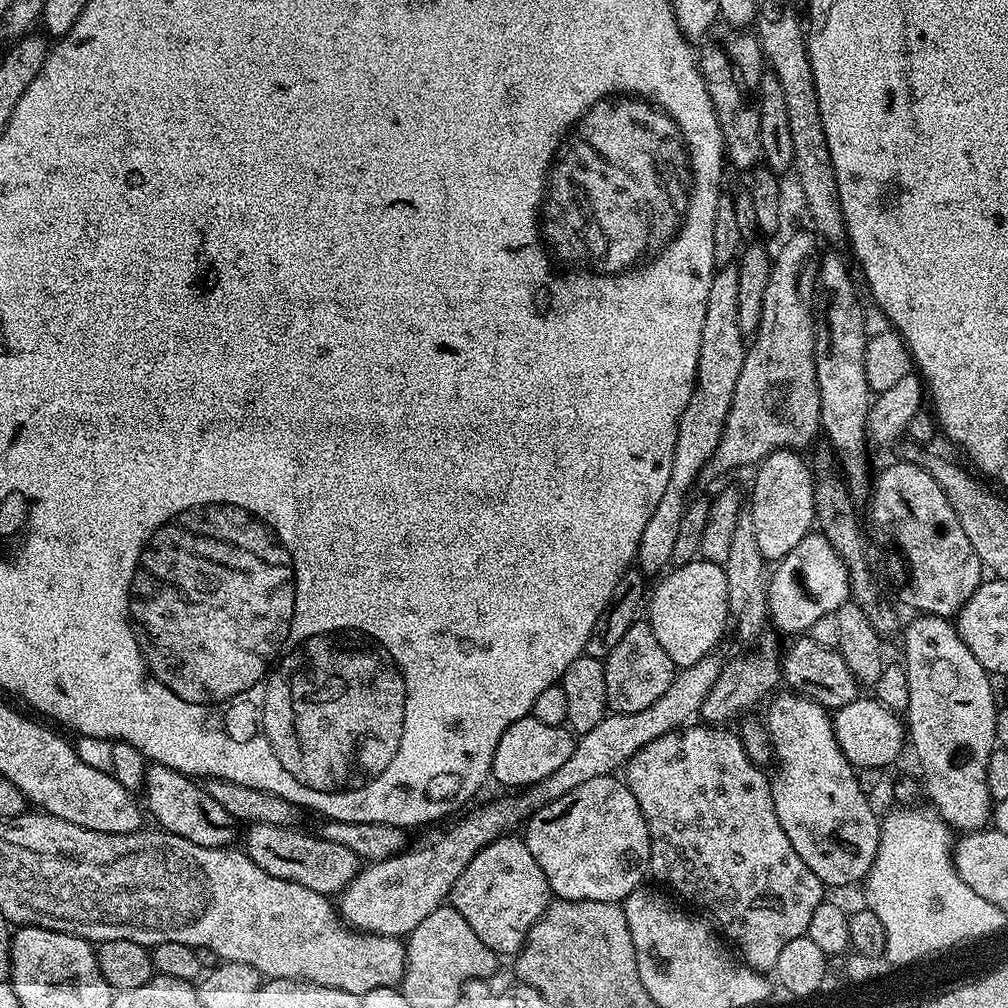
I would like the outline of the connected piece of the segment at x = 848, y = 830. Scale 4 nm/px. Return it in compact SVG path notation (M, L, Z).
M791 690L775 696L771 697L772 705L768 708L766 731L772 739L776 768L776 777L773 775L770 783L778 822L782 822L786 838L790 838L790 846L798 850L798 858L802 858L802 862L806 862L806 866L810 866L810 870L814 870L829 889L844 888L847 884L859 885L872 868L880 841L880 820L868 801L871 800L869 793L858 786L857 769L848 763L846 754L842 754L838 746L829 709Z

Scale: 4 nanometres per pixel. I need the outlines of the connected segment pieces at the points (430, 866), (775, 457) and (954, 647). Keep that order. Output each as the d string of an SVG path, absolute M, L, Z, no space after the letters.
M713 654L694 662L694 666L679 669L674 682L666 689L666 694L662 694L654 706L638 714L612 712L605 716L598 726L594 726L594 730L583 733L576 740L570 758L566 758L566 763L558 766L550 778L542 778L542 782L529 784L519 794L508 794L505 800L496 800L485 808L476 809L465 820L454 825L441 840L425 848L413 847L398 853L394 858L361 867L350 886L346 886L338 896L338 912L344 923L357 932L369 932L372 936L407 937L414 926L426 918L426 914L434 914L434 910L451 897L454 882L458 882L462 870L470 866L478 850L499 836L509 835L516 827L519 829L532 819L539 808L562 798L562 794L570 794L574 786L582 786L582 782L590 782L590 778L619 773L627 765L628 759L638 754L642 746L654 742L654 738L662 738L662 734L670 734L685 727L699 713L714 682L718 682L722 667L722 660L718 657Z
M779 448L761 460L755 469L750 511L754 518L754 538L758 538L758 550L762 550L768 562L778 562L790 554L790 550L794 550L794 546L798 546L798 542L802 542L802 538L806 538L814 528L814 473L809 461L800 456L803 455L799 451Z
M920 614L915 618L917 620L912 620L909 624L907 621L902 632L902 637L904 636L902 663L906 670L906 682L910 682L910 706L906 713L906 736L910 741L910 748L916 751L916 760L920 763L921 770L924 771L924 788L928 791L929 798L932 799L933 806L931 805L931 807L934 809L935 815L939 816L948 825L949 829L957 830L956 828L960 828L961 833L979 832L994 816L994 802L990 798L990 790L986 790L986 762L990 762L992 749L997 747L996 714L998 703L996 704L996 696L992 693L993 677L980 665L978 658L974 658L974 654L970 654L970 649L966 646L966 642L962 642L956 625L951 619L927 614Z

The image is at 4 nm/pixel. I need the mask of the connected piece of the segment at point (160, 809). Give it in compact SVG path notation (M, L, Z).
M149 763L142 789L147 815L149 812L163 831L172 832L178 838L186 838L203 848L232 848L238 840L238 822L219 802L210 798L207 787L200 785L199 788L196 784L199 783L193 777L170 770L170 766Z

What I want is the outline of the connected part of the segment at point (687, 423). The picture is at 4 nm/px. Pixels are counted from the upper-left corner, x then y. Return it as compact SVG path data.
M735 263L725 264L717 267L710 282L710 295L706 298L706 318L702 325L702 346L698 346L696 385L678 426L678 442L674 446L674 466L670 470L670 482L666 482L666 490L662 494L662 502L658 502L658 510L654 510L650 522L646 524L646 530L642 530L642 542L636 551L635 563L641 573L660 574L669 567L674 542L678 539L680 515L686 507L684 495L691 490L692 483L697 483L700 471L716 453L734 402L734 382L738 382L738 374L742 374L745 351L746 334L738 326L738 267Z

